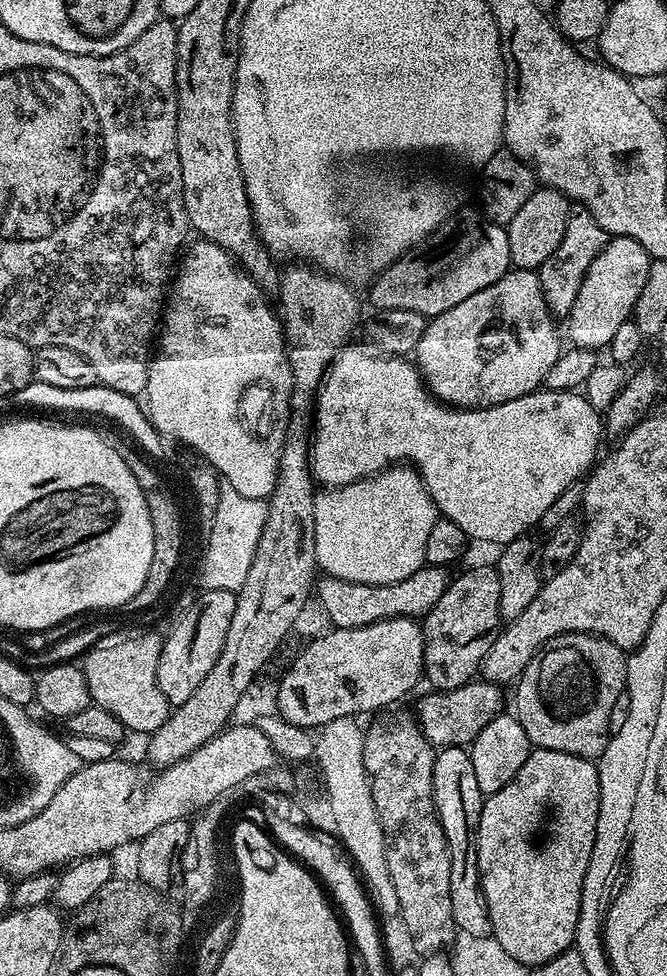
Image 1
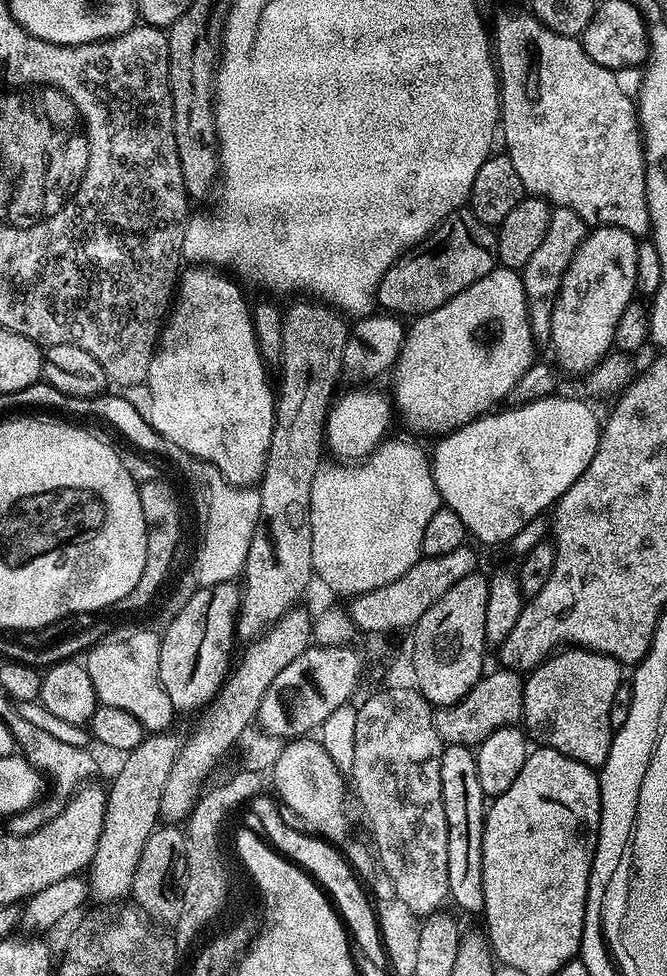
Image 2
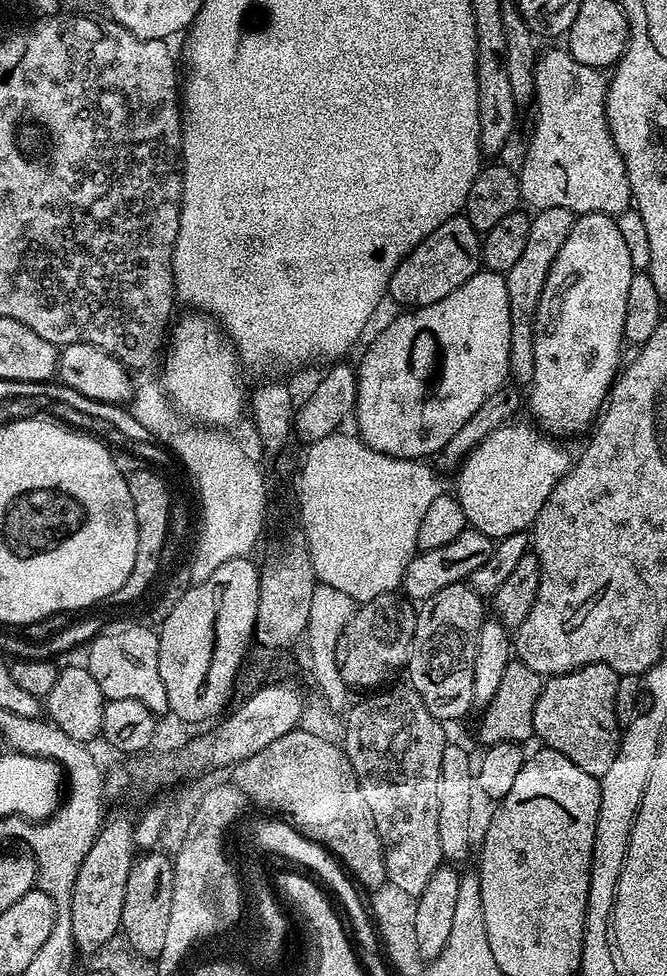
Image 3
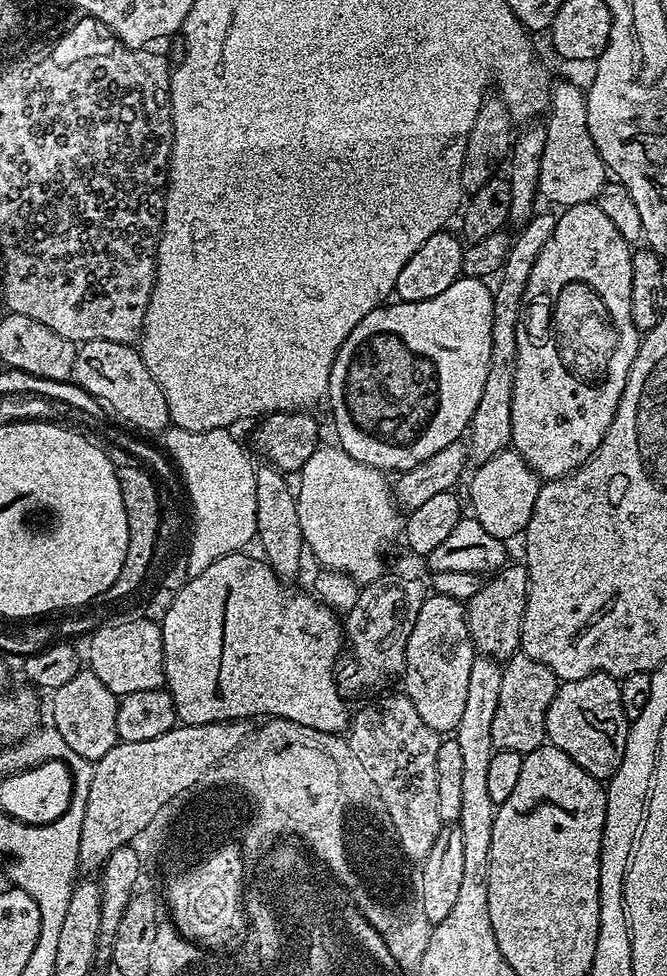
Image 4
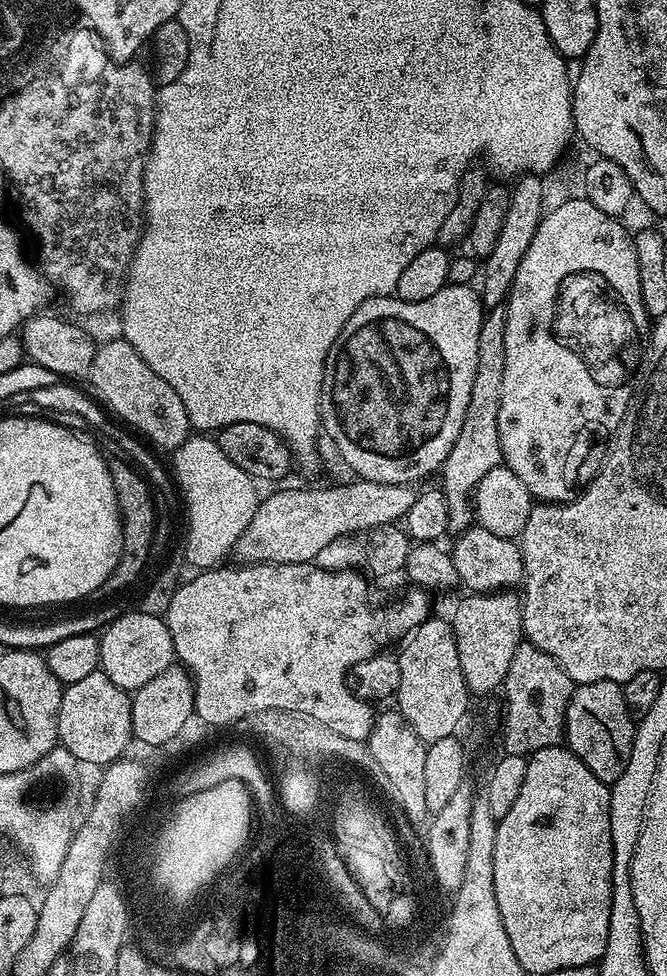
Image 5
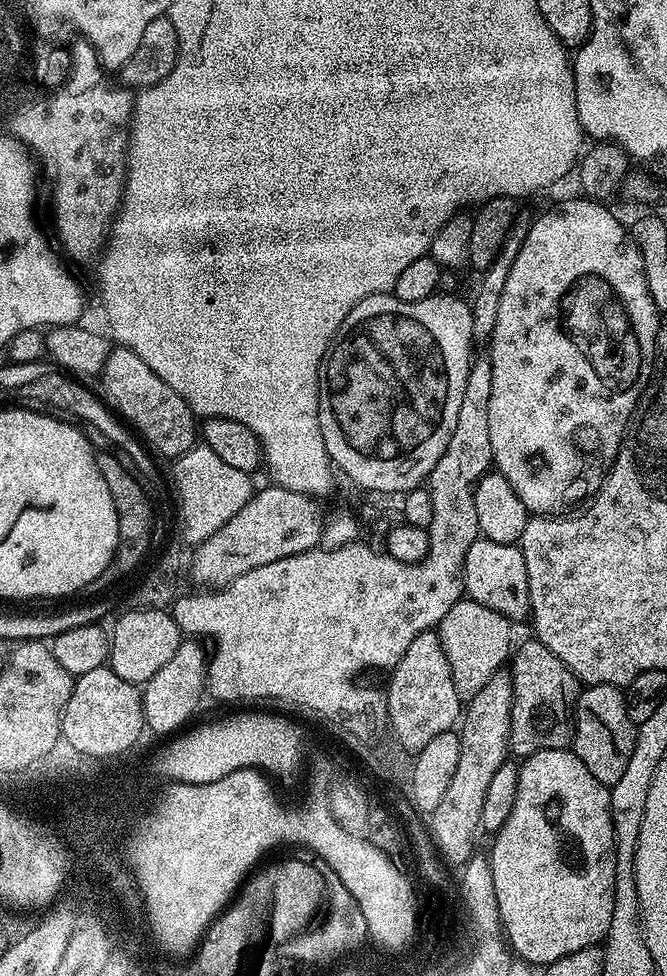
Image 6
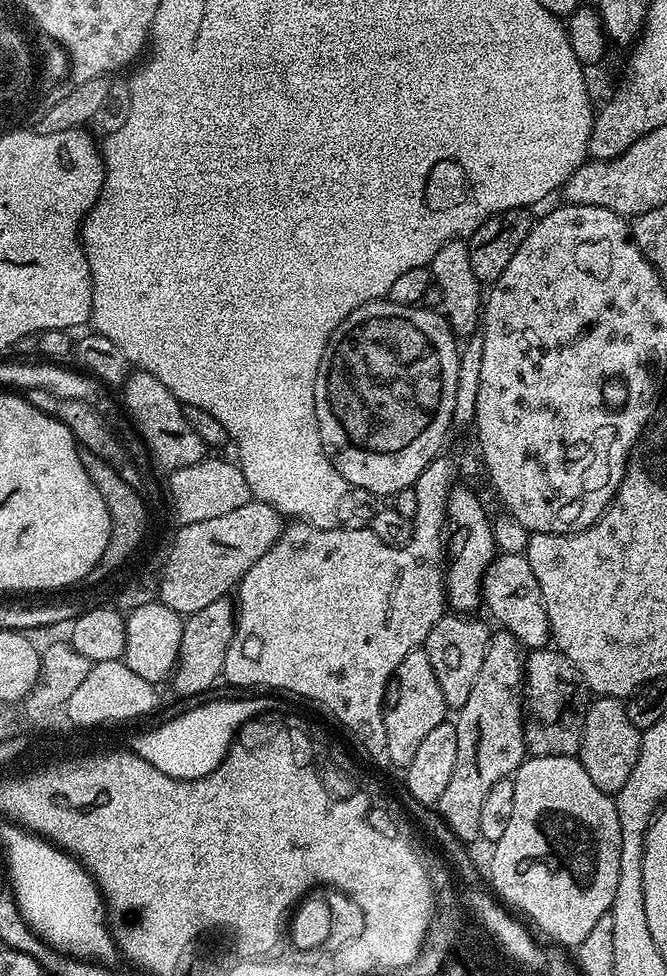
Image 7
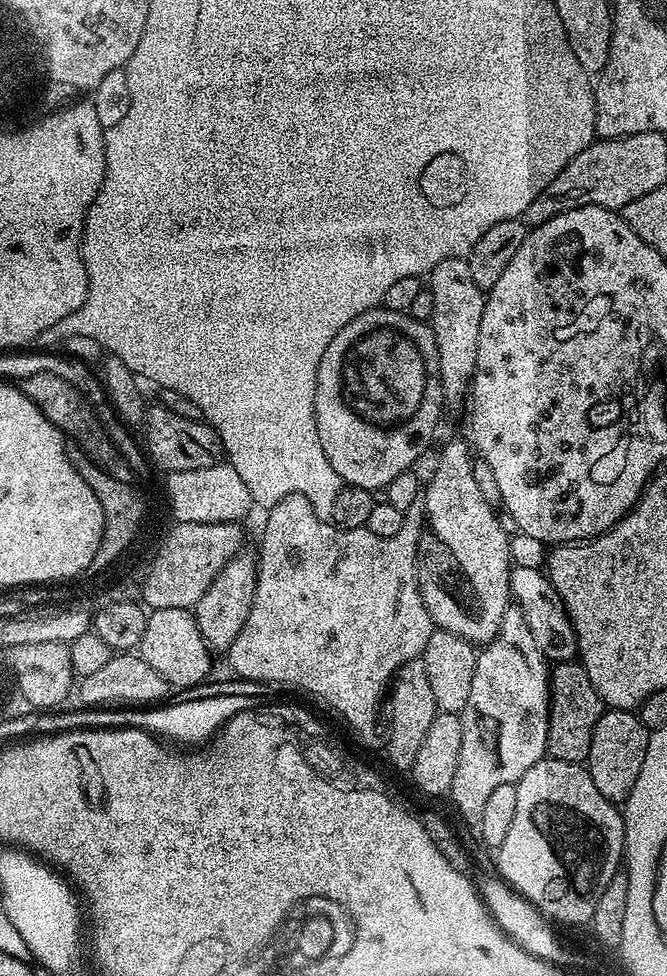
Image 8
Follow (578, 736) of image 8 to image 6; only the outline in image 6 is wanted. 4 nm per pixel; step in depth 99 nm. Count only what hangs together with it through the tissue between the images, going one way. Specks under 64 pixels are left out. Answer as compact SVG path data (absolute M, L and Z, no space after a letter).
M529 638L520 649L518 647L510 656L512 677L512 717L510 718L510 738L508 747L516 758L527 758L538 750L558 750L568 748L574 731L574 713L576 699L582 691L581 681L551 650L538 639Z

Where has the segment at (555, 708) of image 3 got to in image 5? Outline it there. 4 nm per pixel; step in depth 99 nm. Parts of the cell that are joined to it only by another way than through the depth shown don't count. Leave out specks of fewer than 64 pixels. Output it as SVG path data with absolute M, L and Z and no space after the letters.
M603 680L581 684L572 693L564 719L566 747L579 758L603 784L618 782L626 762L630 762L630 750L634 742L636 724L627 712L624 689L621 685Z

